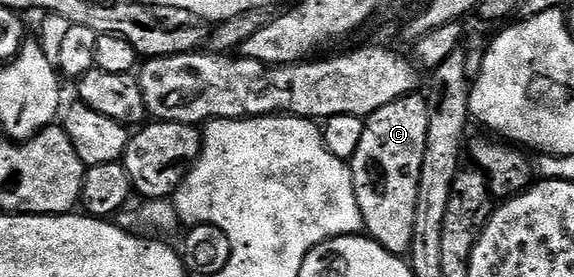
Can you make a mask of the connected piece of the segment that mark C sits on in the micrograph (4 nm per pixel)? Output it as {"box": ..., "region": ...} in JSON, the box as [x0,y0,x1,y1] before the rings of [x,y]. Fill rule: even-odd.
{"box":[351,96,429,255],"region":[[[424,96],[400,97],[364,118],[363,139],[359,139],[359,147],[355,147],[351,168],[361,223],[364,232],[388,253],[405,255],[411,247],[411,235],[415,232],[415,199],[419,199],[419,171],[423,171],[423,151],[427,151],[428,118],[429,103]]]}

